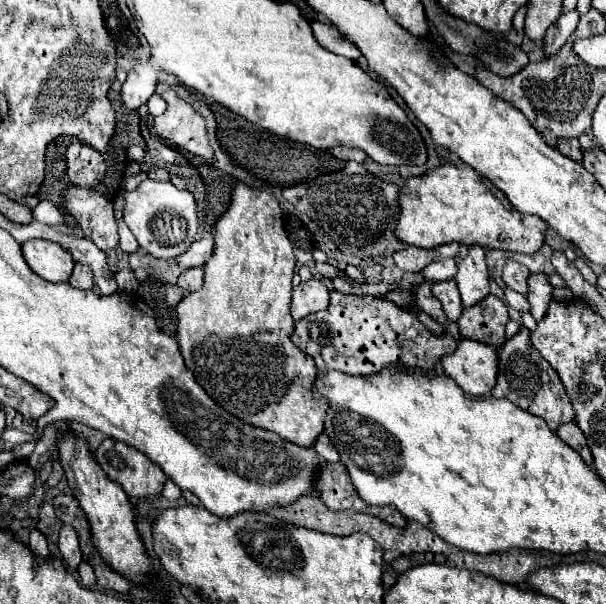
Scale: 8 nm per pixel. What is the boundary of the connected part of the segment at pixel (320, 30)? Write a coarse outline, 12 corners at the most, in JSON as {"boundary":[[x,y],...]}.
{"boundary":[[315,20],[313,34],[329,52],[357,60],[355,44],[333,24]]}

